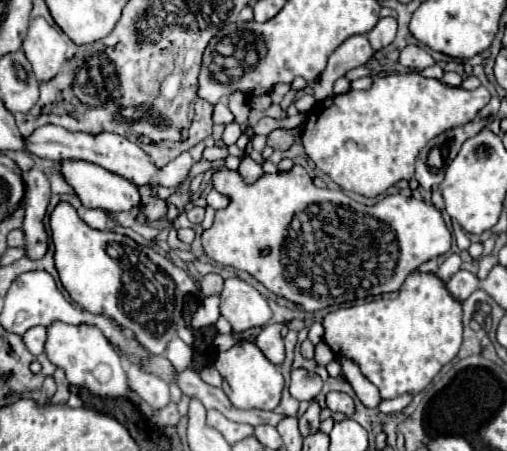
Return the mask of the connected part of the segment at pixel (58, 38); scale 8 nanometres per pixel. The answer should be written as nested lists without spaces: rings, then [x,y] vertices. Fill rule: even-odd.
[[[45,18],[31,20],[21,48],[39,82],[55,78],[55,74],[59,74],[61,66],[67,62],[69,46],[65,42],[65,34],[51,26]]]

